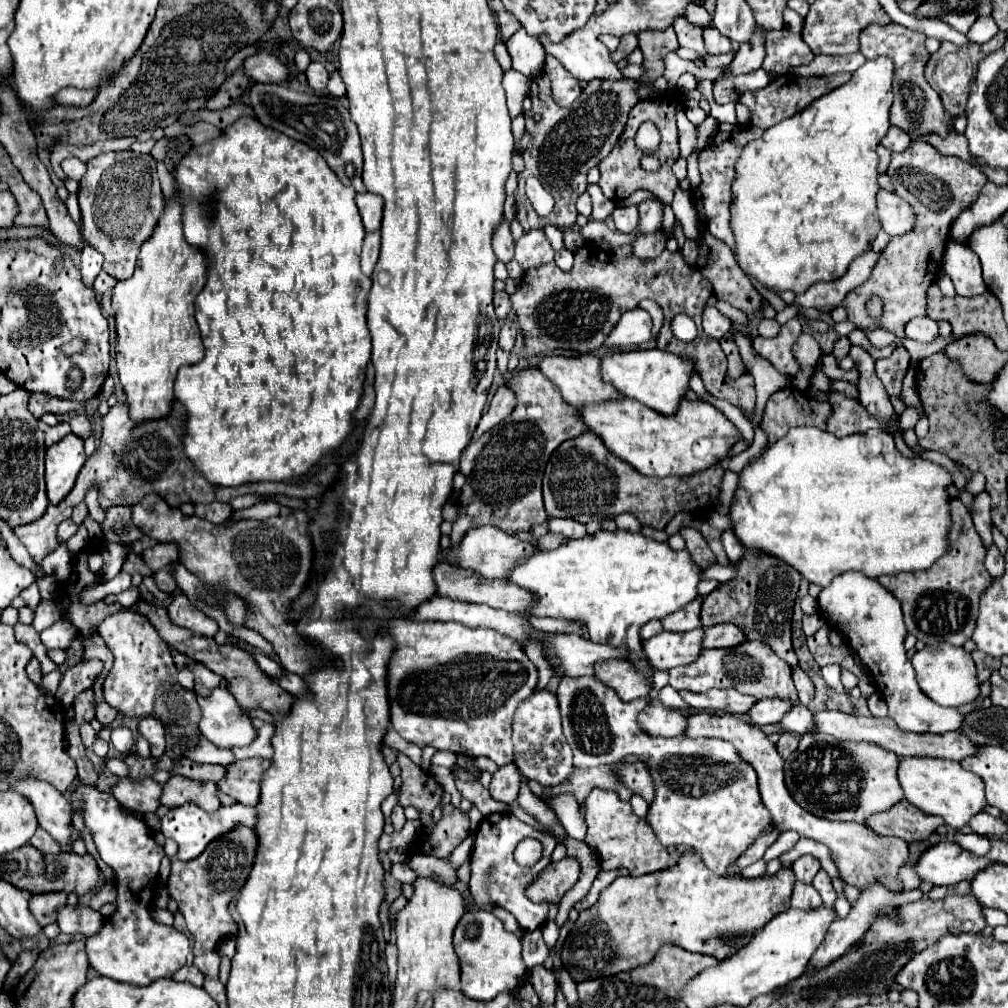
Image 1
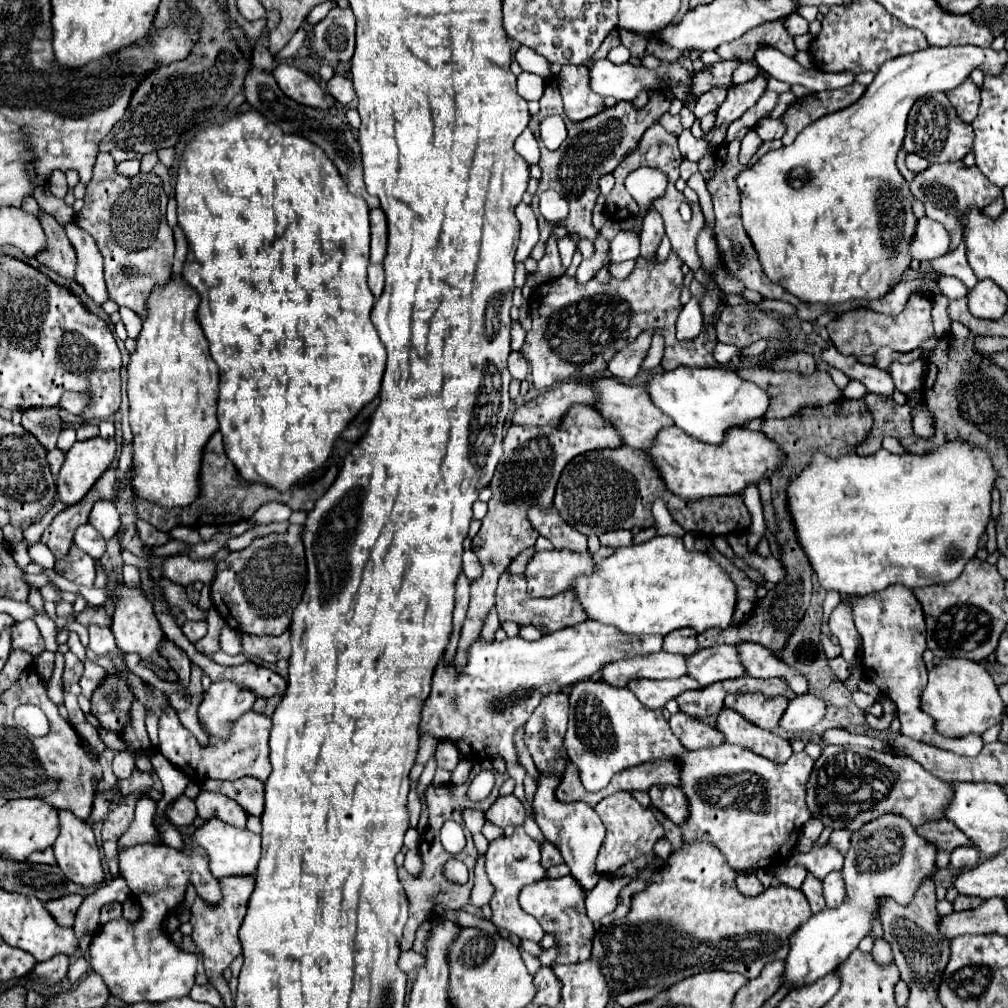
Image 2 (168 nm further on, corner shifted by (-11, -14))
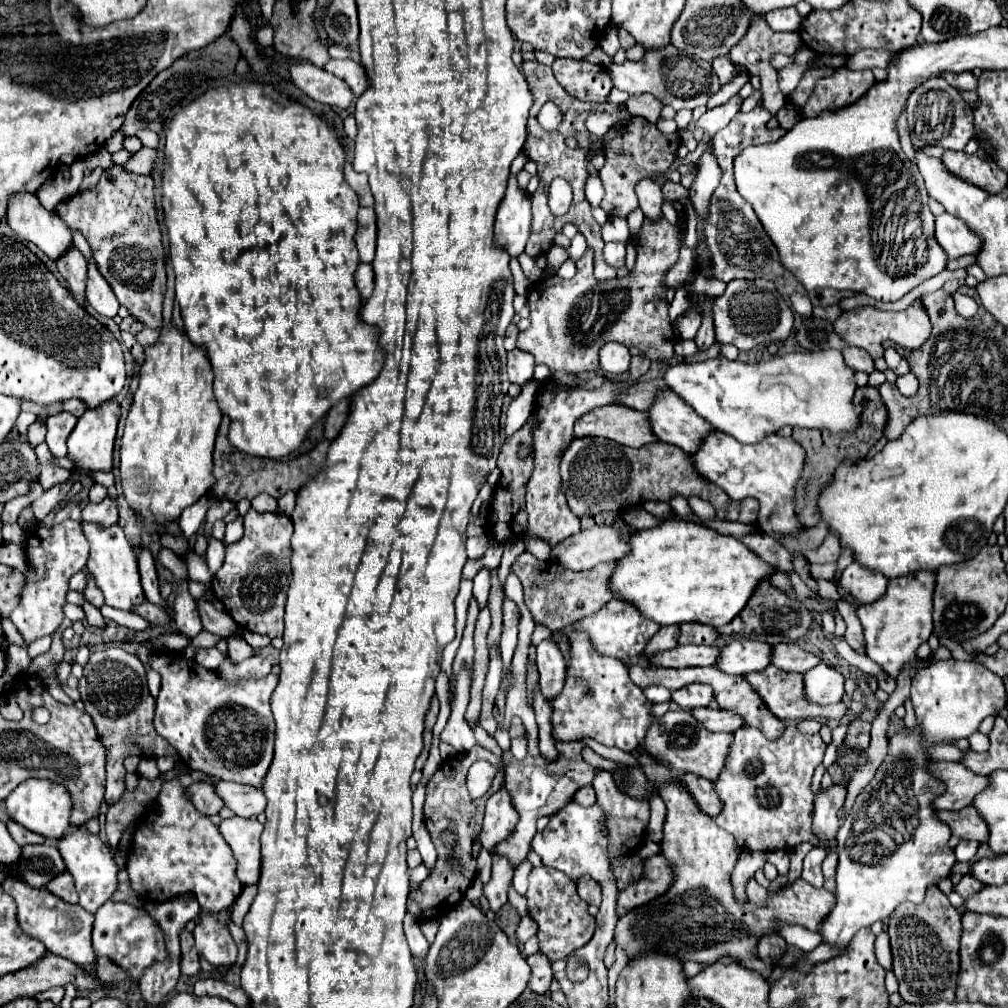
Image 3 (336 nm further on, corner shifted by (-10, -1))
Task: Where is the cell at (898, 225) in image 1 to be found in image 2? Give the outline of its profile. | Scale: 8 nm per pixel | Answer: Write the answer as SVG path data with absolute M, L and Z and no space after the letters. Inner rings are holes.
M931 218L919 220L917 234L911 242L913 260L923 262L923 260L941 258L949 252L949 246L951 246L951 238L949 238L949 232L943 228L943 224Z

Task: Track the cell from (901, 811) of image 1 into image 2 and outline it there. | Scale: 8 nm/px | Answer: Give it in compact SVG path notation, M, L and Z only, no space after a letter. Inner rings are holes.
M947 818L921 824L917 828L917 834L937 846L937 866L939 868L949 866L949 858L955 848L971 846L971 840L967 840L967 836L963 836L963 832L959 832L959 828L955 828L955 824L951 824Z

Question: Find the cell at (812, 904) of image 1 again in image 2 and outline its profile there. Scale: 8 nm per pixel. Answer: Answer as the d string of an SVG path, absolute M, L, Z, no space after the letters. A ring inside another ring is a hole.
M807 874L807 878L805 878L805 882L803 882L801 890L803 890L803 894L807 896L809 906L811 906L811 910L813 910L813 912L819 912L819 910L823 910L823 908L825 908L825 900L823 900L821 880L819 880L819 878L815 878L815 876L809 876L809 874Z

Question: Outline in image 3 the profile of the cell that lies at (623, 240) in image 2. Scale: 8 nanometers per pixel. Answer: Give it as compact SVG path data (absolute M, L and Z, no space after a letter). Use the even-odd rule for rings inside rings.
M606 243L604 259L612 267L622 267L624 265L624 255L626 255L626 245L624 243Z

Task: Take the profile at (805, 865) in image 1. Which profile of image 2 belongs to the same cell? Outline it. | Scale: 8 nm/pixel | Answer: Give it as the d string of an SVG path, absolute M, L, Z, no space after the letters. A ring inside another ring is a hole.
M823 844L819 848L813 848L807 854L795 854L793 852L786 864L789 866L803 864L813 876L823 880L829 872L843 868L843 854L835 846Z

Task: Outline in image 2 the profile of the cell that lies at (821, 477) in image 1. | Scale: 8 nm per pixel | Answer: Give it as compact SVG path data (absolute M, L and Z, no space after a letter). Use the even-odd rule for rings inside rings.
M951 440L927 454L891 454L881 448L873 456L851 454L851 456L841 456L841 458L829 458L829 456L817 452L811 466L805 468L795 480L791 480L787 494L789 494L789 510L793 516L795 528L797 528L799 542L811 560L811 566L819 578L819 584L825 590L837 590L839 594L865 596L865 594L879 592L893 584L905 584L907 588L917 588L917 586L933 586L933 584L955 580L963 572L965 564L971 558L975 558L975 554L979 550L979 540L985 534L987 522L991 516L991 492L995 488L995 480L997 480L995 466L991 464L991 458L987 456L987 452L983 448L971 446L965 440Z

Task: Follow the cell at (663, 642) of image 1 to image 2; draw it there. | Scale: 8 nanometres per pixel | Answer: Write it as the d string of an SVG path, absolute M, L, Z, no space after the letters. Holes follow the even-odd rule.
M713 646L687 656L689 676L699 680L701 686L711 686L719 680L735 680L745 676L743 662L735 646Z

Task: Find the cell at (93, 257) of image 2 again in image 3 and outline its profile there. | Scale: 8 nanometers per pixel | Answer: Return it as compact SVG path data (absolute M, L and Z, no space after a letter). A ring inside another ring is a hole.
M94 259L88 261L88 283L86 283L86 299L88 303L106 317L116 317L118 313L118 299L114 299L114 293L110 291L110 285L106 279L102 279L98 265Z

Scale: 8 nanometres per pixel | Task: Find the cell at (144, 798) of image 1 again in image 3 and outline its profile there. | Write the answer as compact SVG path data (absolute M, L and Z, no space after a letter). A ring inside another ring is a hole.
M192 783L186 787L186 797L202 815L216 815L224 807L224 803L214 795L214 785L210 783Z

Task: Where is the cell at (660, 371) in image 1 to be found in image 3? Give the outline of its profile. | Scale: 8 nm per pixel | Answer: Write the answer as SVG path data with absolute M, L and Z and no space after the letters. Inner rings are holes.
M836 349L774 355L762 363L742 363L726 357L696 363L680 361L668 367L664 381L714 429L732 435L740 443L758 443L784 425L826 427L830 433L842 433L860 423L860 409L852 405L854 371Z

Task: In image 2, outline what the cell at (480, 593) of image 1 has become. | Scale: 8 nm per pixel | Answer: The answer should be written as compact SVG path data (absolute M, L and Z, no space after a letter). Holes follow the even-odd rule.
M507 572L501 574L495 604L497 604L501 622L511 620L523 626L533 624L543 634L551 634L551 632L557 632L557 630L563 630L587 620L587 614L583 612L583 608L579 608L579 600L575 600L575 592L561 592L551 598L533 598L533 596L527 596L527 582L523 580L523 576L513 576Z

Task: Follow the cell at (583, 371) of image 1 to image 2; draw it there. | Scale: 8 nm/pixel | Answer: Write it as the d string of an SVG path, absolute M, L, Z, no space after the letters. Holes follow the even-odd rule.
M601 378L595 380L593 384L595 384L595 392L601 396L595 410L601 412L601 416L617 428L617 432L623 436L627 446L637 450L647 450L655 442L657 432L661 432L667 426L673 426L673 420L669 420L669 416L665 416L659 408L655 408L655 404L651 404L651 398L647 396L645 388L629 386L615 378Z

